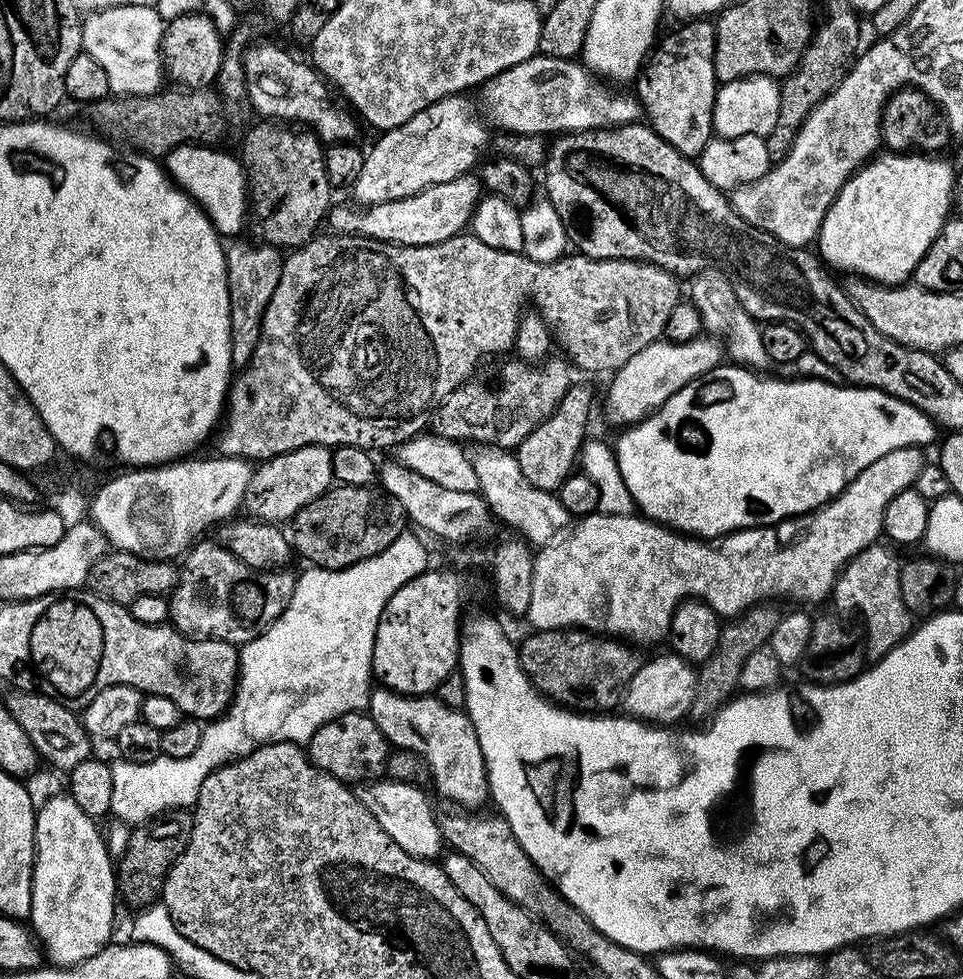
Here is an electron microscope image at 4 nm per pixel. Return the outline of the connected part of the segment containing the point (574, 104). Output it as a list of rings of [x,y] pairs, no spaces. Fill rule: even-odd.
[[[537,54],[535,56],[531,56],[526,62],[518,62],[518,66],[510,66],[506,70],[502,70],[494,79],[485,80],[482,87],[479,89],[478,95],[480,95],[481,102],[484,103],[485,113],[483,112],[483,115],[487,117],[493,125],[496,123],[498,126],[497,129],[506,132],[521,132],[522,134],[530,134],[531,136],[544,136],[545,134],[549,134],[548,132],[552,132],[551,134],[563,134],[566,132],[594,132],[597,128],[619,128],[622,124],[631,124],[639,121],[642,116],[642,109],[639,103],[637,103],[631,95],[628,95],[629,97],[623,96],[620,92],[611,92],[607,87],[611,88],[603,79],[597,78],[584,67],[583,63],[577,62],[575,59],[563,60],[562,58],[554,58],[553,56]]]

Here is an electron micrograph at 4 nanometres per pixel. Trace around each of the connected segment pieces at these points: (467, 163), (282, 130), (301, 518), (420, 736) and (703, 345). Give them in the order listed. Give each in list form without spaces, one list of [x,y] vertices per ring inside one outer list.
[[[464,94],[447,96],[414,114],[410,122],[387,129],[381,135],[384,137],[372,149],[367,149],[362,174],[358,174],[354,185],[354,193],[361,200],[357,201],[364,206],[381,204],[387,200],[406,198],[432,184],[469,175],[485,155],[484,147],[487,144],[489,147],[490,136],[488,140],[489,125],[471,112],[472,104],[468,98]]]
[[[256,122],[244,136],[244,145],[239,155],[242,157],[244,174],[248,178],[250,193],[250,228],[257,232],[265,244],[272,244],[281,250],[301,248],[317,235],[319,224],[325,223],[333,207],[334,189],[326,178],[324,161],[325,145],[319,136],[311,130],[301,130],[284,122]]]
[[[333,486],[314,502],[302,506],[290,521],[292,547],[317,568],[349,568],[374,558],[406,531],[409,518],[402,502],[376,486]]]
[[[376,686],[366,711],[380,727],[389,745],[405,748],[423,758],[431,783],[436,783],[445,801],[473,810],[483,809],[484,803],[489,803],[488,771],[482,758],[482,746],[478,746],[478,734],[461,709],[446,706],[432,694],[403,696],[400,692]]]
[[[701,334],[685,344],[676,344],[665,338],[658,339],[646,346],[646,350],[638,350],[638,354],[634,354],[626,366],[611,373],[612,385],[608,388],[604,408],[608,411],[609,418],[619,426],[639,424],[658,411],[674,393],[682,390],[682,386],[721,367],[725,356],[721,341],[708,334]]]

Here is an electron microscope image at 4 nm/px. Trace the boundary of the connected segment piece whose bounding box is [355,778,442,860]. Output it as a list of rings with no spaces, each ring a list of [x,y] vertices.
[[[381,778],[361,783],[355,789],[355,793],[362,802],[362,806],[366,806],[366,810],[370,810],[374,818],[378,818],[378,826],[382,826],[382,830],[386,830],[386,834],[390,834],[390,838],[394,838],[394,842],[402,846],[402,850],[421,856],[423,860],[432,860],[436,855],[437,857],[441,855],[440,827],[436,821],[434,804],[424,797],[426,794],[424,788],[415,788],[409,784]]]

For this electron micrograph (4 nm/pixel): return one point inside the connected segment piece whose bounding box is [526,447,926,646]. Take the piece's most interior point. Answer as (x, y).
(624, 576)

